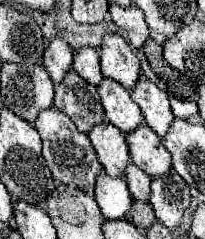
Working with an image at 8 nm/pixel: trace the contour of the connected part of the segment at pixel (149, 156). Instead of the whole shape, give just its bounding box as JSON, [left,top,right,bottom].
[126,124,170,176]

